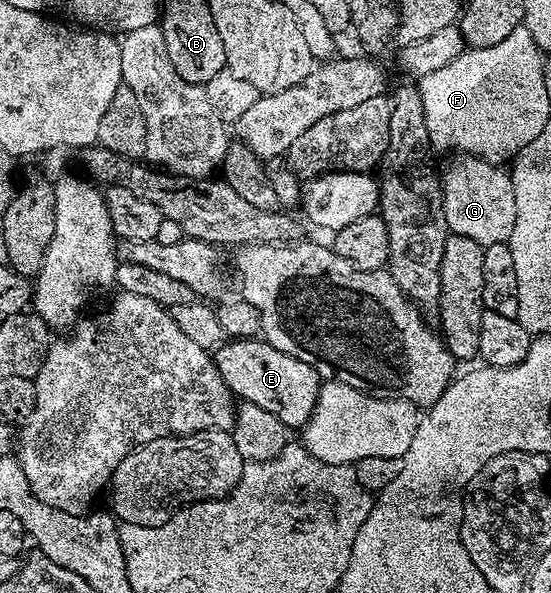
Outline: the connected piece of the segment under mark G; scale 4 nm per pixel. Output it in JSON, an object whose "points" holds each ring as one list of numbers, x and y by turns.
{"points":[[459,155,454,159,456,161,441,173,445,223,448,230,454,235,465,235,465,239,473,239,484,247,493,243,510,242,513,223,517,223,517,195,513,195,510,172,498,165,490,165,478,155]]}

